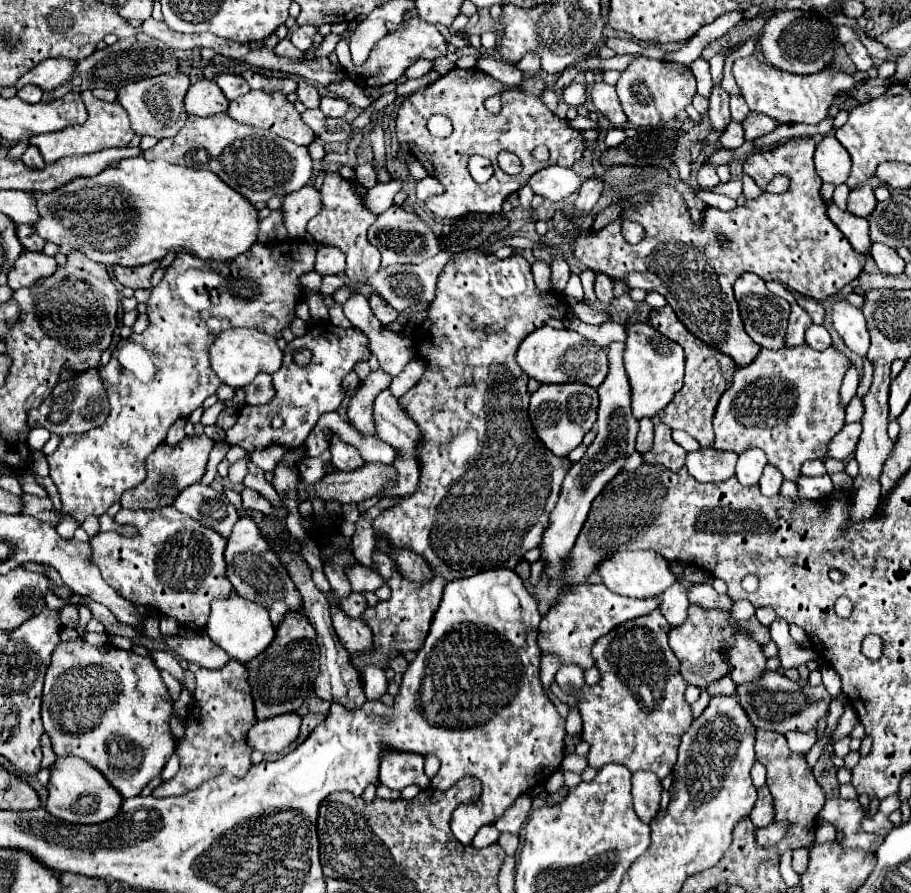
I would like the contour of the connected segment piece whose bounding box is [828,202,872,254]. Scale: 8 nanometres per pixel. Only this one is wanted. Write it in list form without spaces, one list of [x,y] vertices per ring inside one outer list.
[[[828,202],[828,216],[830,220],[840,228],[840,232],[848,238],[848,242],[852,244],[852,248],[860,254],[870,252],[870,226],[868,220],[864,218],[856,218],[850,212],[842,212],[834,202]]]

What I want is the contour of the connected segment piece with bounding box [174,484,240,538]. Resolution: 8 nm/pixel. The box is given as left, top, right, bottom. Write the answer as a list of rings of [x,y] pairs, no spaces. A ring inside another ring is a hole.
[[[192,484],[182,490],[174,502],[174,508],[192,516],[196,522],[208,526],[224,538],[230,538],[232,526],[240,520],[234,504],[230,504],[226,496],[202,484]]]

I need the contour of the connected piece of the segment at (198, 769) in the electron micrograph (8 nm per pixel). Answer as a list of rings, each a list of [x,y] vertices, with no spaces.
[[[232,660],[220,670],[208,670],[198,664],[188,664],[188,668],[196,676],[194,710],[184,722],[184,736],[176,738],[180,772],[170,782],[180,782],[180,788],[196,788],[200,782],[206,782],[208,778],[224,772],[230,772],[236,778],[244,778],[252,766],[252,750],[248,750],[244,738],[248,728],[256,722],[254,704],[248,690],[248,674],[244,666]]]

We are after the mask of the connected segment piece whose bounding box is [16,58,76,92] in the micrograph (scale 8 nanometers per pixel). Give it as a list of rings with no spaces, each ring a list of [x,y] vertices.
[[[48,58],[44,62],[40,62],[38,66],[34,66],[30,72],[26,72],[16,82],[16,88],[20,90],[26,84],[34,84],[34,86],[42,88],[44,92],[54,90],[74,74],[74,66],[76,66],[74,62],[64,62],[60,58]]]

